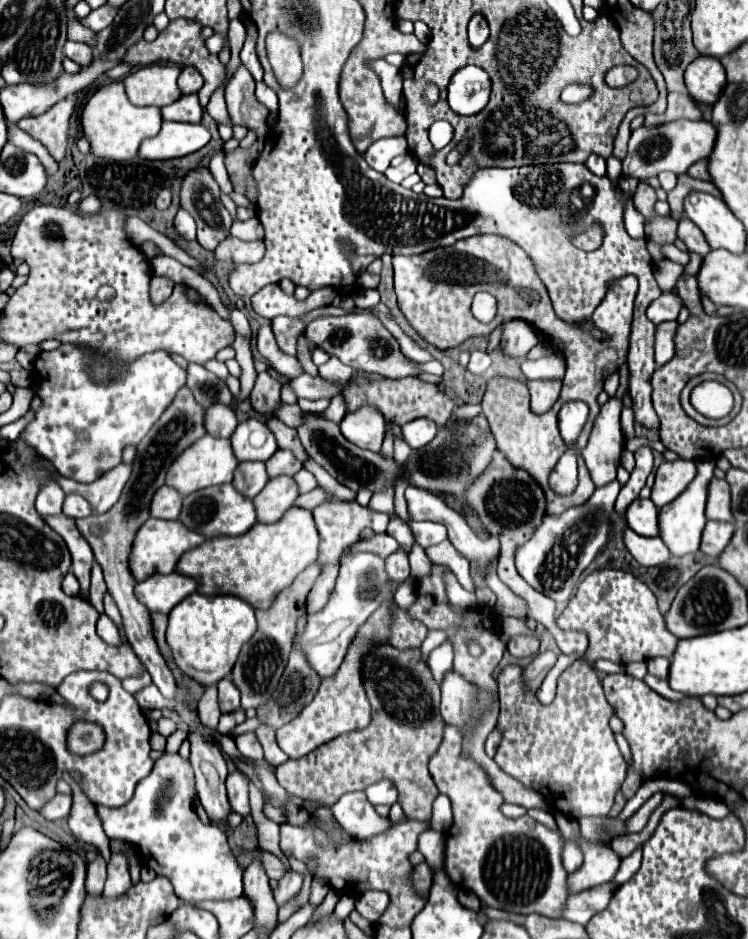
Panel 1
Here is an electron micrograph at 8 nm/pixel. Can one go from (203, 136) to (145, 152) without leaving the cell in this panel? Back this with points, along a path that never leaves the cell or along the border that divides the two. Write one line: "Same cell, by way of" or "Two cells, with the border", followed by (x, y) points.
Same cell, by way of (174, 142)

